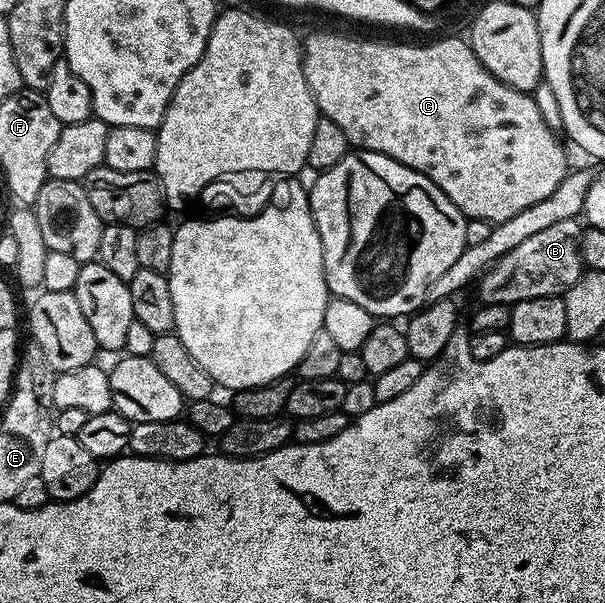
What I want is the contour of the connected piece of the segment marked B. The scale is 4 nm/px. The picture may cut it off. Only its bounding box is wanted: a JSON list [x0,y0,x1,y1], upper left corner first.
[490,218,585,307]

